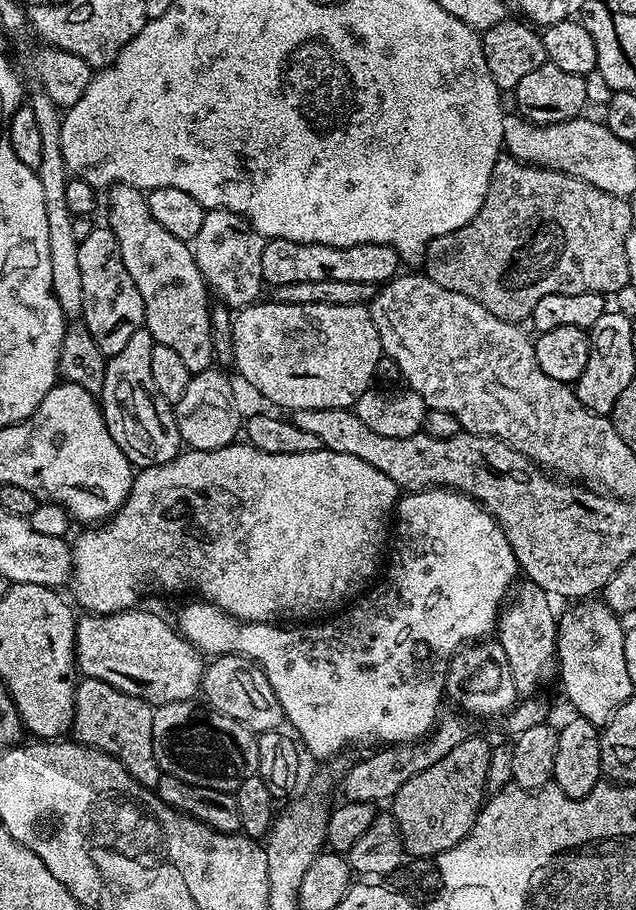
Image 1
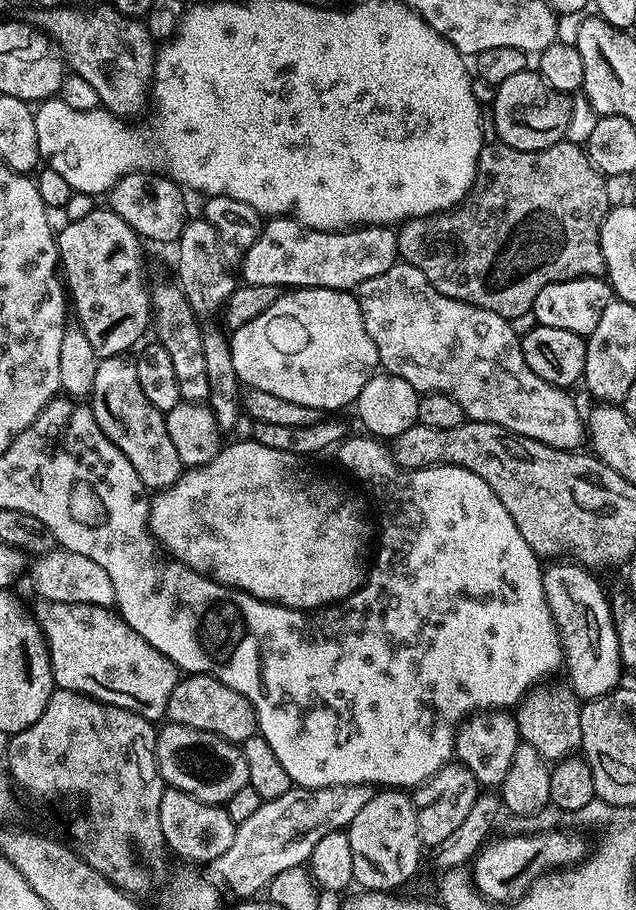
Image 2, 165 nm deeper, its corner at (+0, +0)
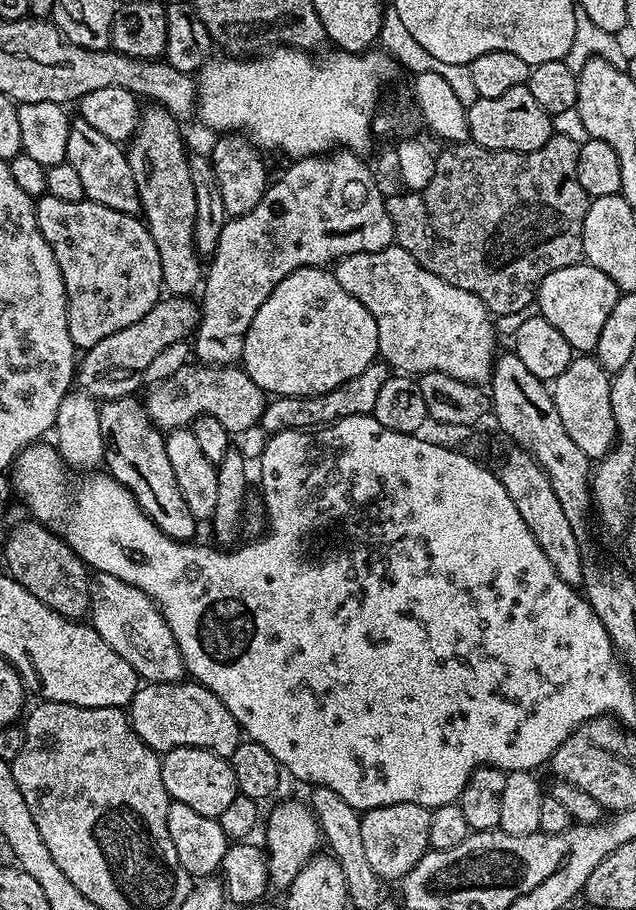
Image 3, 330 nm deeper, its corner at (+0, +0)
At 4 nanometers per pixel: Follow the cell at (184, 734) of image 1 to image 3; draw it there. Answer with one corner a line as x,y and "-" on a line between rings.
171,748
163,753
160,769
169,797
182,802
182,806
192,807
198,814
219,818
238,794
231,759
205,748

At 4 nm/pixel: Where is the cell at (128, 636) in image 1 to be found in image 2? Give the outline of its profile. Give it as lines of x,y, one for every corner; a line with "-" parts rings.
43,598
35,601
34,620
44,636
56,688
65,688
136,712
153,722
168,708
178,669
142,634
127,624
112,608
93,604
67,604

